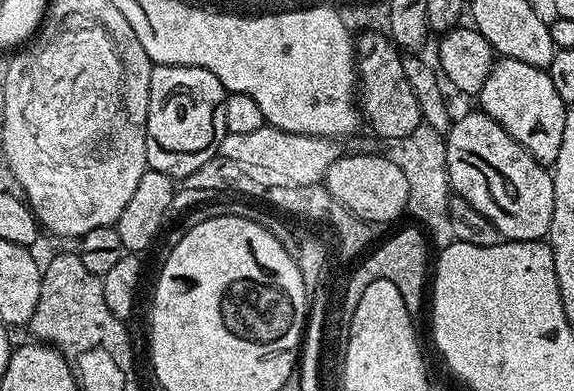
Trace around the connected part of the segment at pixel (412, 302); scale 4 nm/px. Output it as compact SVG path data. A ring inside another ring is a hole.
M412 227L413 228L403 228L400 232L393 233L380 248L377 248L377 246L372 247L370 251L355 264L360 263L350 273L352 285L351 292L349 293L349 302L351 304L355 304L355 300L359 300L359 295L363 292L364 285L377 282L378 280L385 280L387 282L393 282L393 286L397 286L401 298L405 298L405 306L412 314L419 314L422 308L424 311L425 293L429 288L429 260L427 264L429 240L418 227Z

